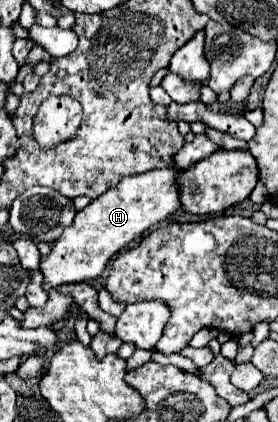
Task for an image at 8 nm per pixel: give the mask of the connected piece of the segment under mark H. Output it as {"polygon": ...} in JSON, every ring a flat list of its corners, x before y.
{"polygon":[[177,168,127,176,117,186,109,188,99,198,91,200,83,210,79,210,73,218,73,224,63,230,63,234,53,240,51,252,41,256,39,270,43,274,43,288,51,290,61,284,85,282,97,278,109,258,117,254,121,248,141,238,141,234,169,218,179,210,179,194,177,194]]}

